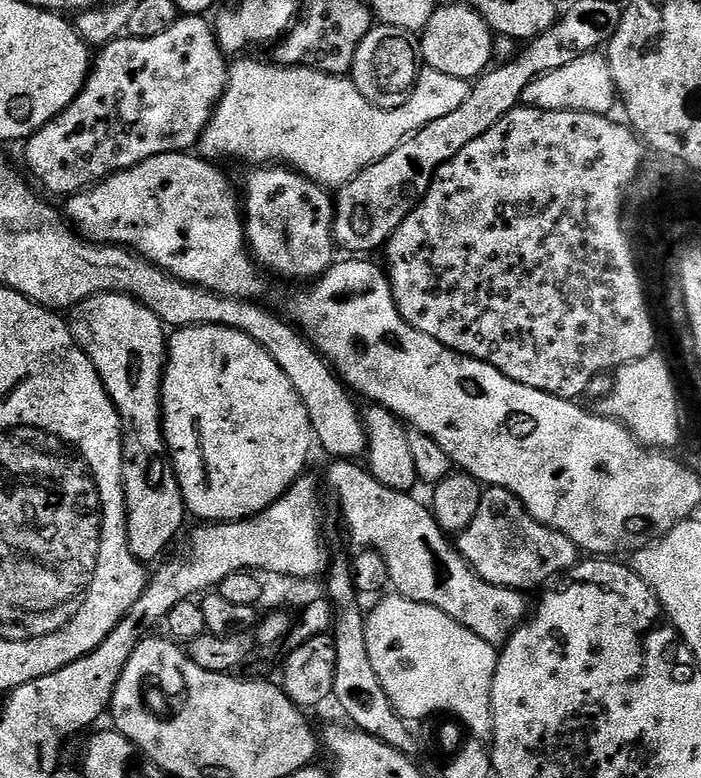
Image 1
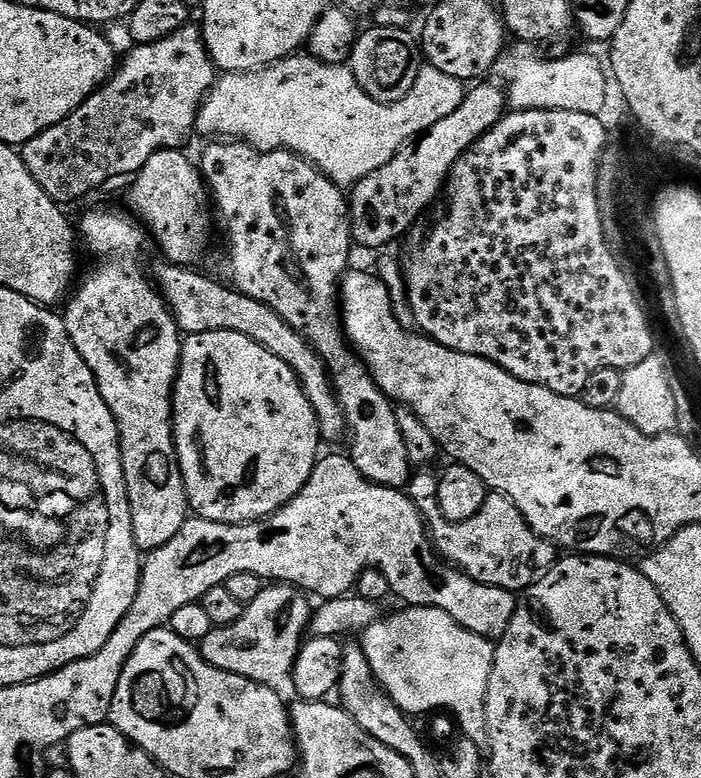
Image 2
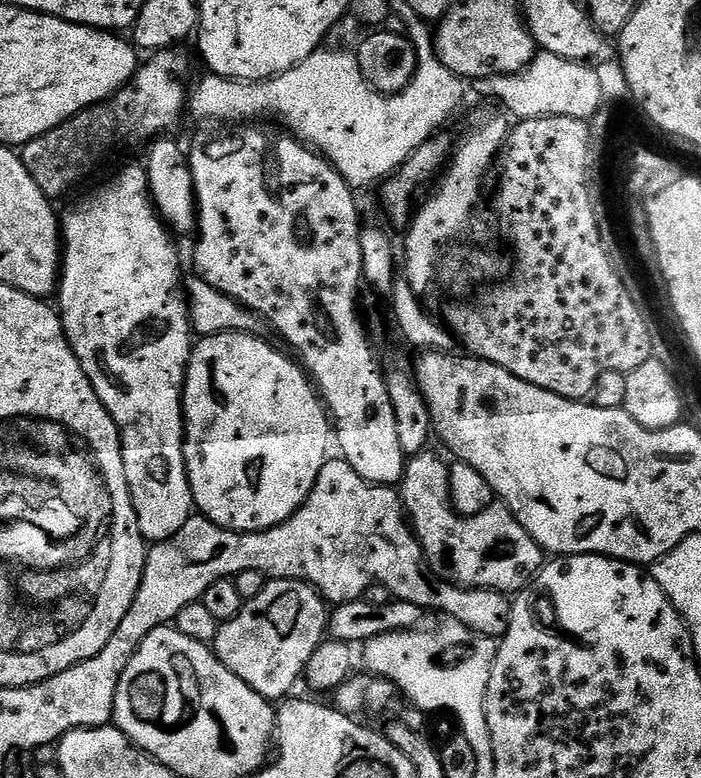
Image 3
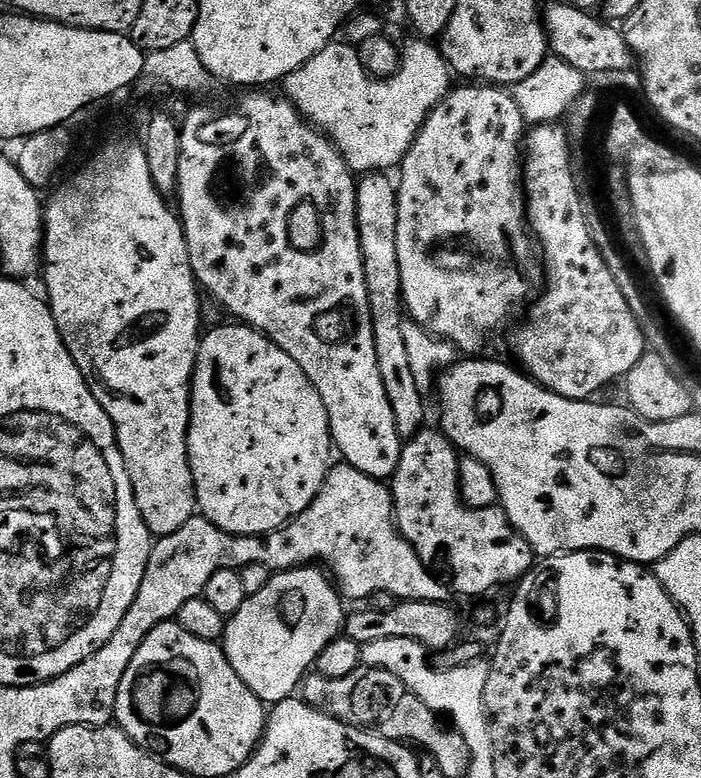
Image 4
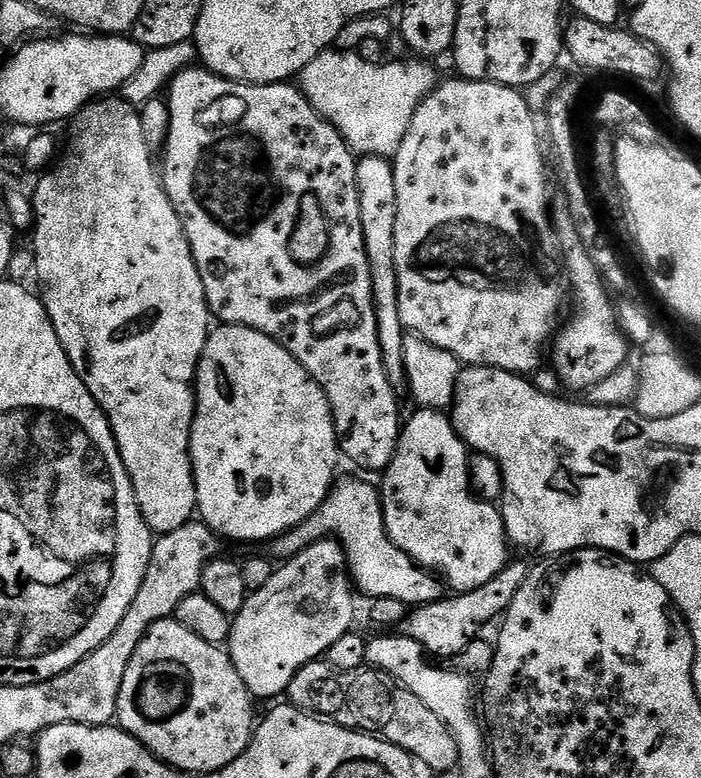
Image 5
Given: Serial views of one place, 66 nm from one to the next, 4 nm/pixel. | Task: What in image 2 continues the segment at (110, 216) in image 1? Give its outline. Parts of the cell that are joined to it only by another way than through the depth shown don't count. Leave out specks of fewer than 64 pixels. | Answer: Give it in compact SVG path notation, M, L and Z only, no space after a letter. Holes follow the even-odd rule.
M165 150L162 152L156 152L154 154L154 158L150 158L150 162L146 162L146 166L141 172L131 181L132 189L128 192L128 204L127 207L130 209L131 215L135 217L137 221L146 229L147 235L149 237L152 236L156 239L156 244L158 247L164 251L163 259L165 261L171 262L173 264L182 264L185 266L195 265L197 262L195 260L200 260L204 256L204 251L208 248L208 243L212 240L212 216L214 220L214 208L210 203L210 189L207 184L204 182L204 177L197 165L195 163L192 164L187 160L186 157L183 156L183 151L180 150Z

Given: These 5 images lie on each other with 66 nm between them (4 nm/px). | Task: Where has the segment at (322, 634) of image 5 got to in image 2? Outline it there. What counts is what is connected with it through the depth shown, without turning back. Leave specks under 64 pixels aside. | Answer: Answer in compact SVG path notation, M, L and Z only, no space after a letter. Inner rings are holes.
M271 585L244 609L242 618L230 626L213 627L198 647L203 660L226 673L238 674L268 687L280 686L289 679L293 662L311 625L309 597L291 585Z

